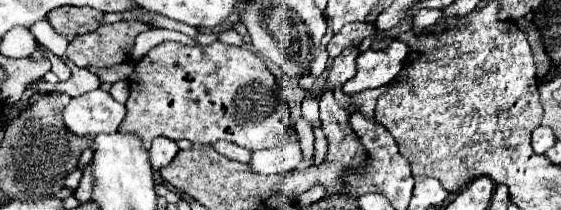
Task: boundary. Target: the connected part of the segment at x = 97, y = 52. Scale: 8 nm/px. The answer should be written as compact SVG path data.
M122 20L114 24L102 24L98 30L84 36L76 36L68 44L68 58L76 66L116 66L130 60L134 38L146 30L146 24L136 20Z

